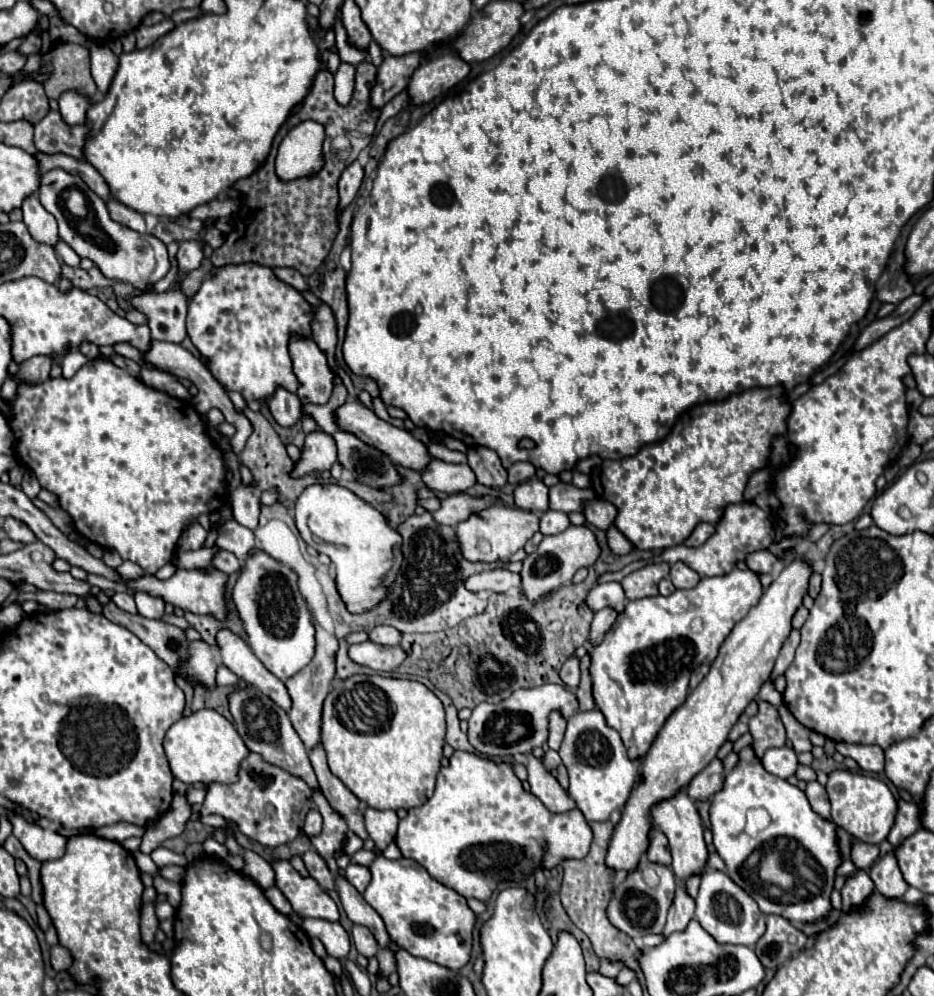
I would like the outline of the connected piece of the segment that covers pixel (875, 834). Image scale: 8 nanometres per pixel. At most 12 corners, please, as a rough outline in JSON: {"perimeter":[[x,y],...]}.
{"perimeter":[[833,771],[833,821],[865,843],[887,839],[897,801],[869,775]]}

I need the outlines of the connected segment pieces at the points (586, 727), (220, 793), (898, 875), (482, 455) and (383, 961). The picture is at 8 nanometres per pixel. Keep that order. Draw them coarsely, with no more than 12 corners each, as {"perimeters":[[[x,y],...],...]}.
{"perimeters":[[[599,709],[571,715],[559,755],[589,823],[639,777]],[[249,753],[201,813],[253,841],[293,841],[311,809],[303,779]],[[895,851],[875,861],[869,871],[875,889],[901,897],[909,889]],[[469,449],[469,467],[477,483],[503,487],[507,471],[495,451]],[[377,951],[379,973],[389,975],[397,969],[395,951]]]}

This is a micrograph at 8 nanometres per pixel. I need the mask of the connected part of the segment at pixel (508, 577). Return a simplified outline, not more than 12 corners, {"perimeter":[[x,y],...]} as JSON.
{"perimeter":[[493,569],[465,581],[469,591],[519,589],[519,573]]}

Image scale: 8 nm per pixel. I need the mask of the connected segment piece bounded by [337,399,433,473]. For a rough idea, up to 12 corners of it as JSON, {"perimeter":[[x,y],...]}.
{"perimeter":[[351,399],[339,429],[423,473],[433,457],[407,429]]}

